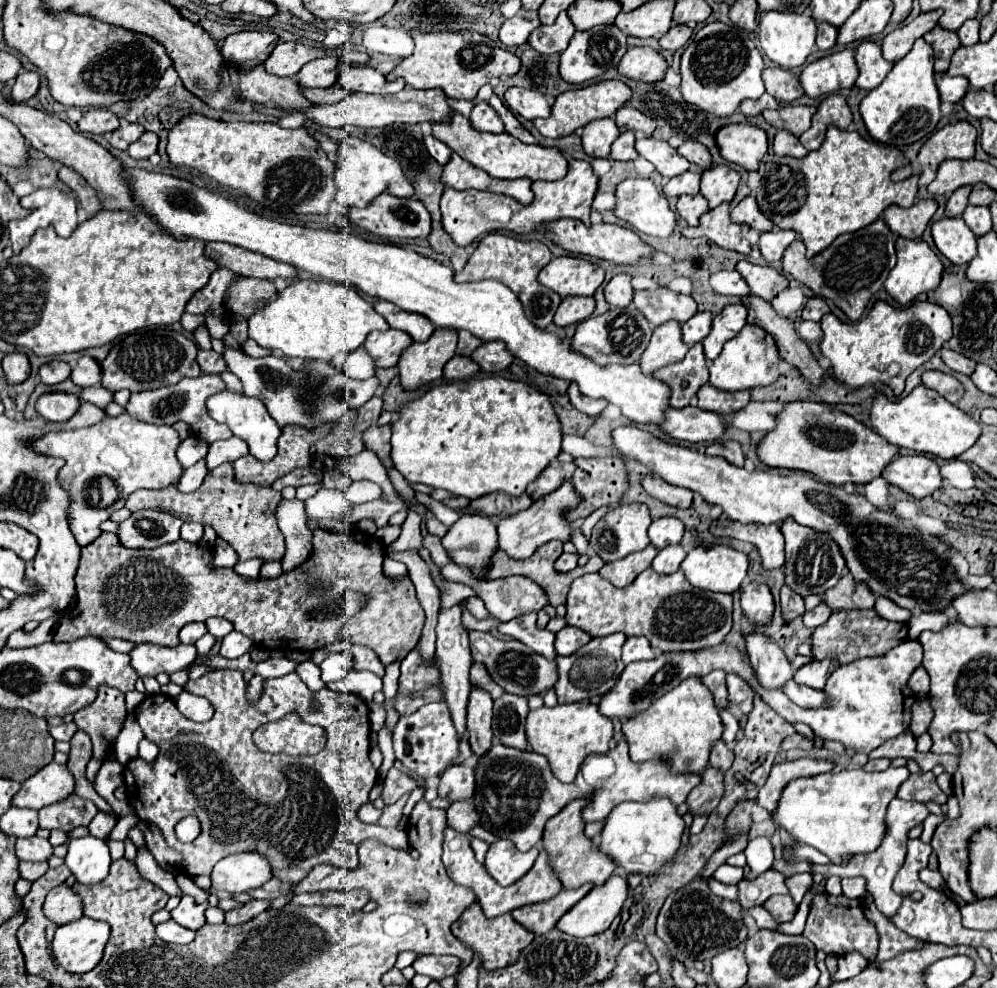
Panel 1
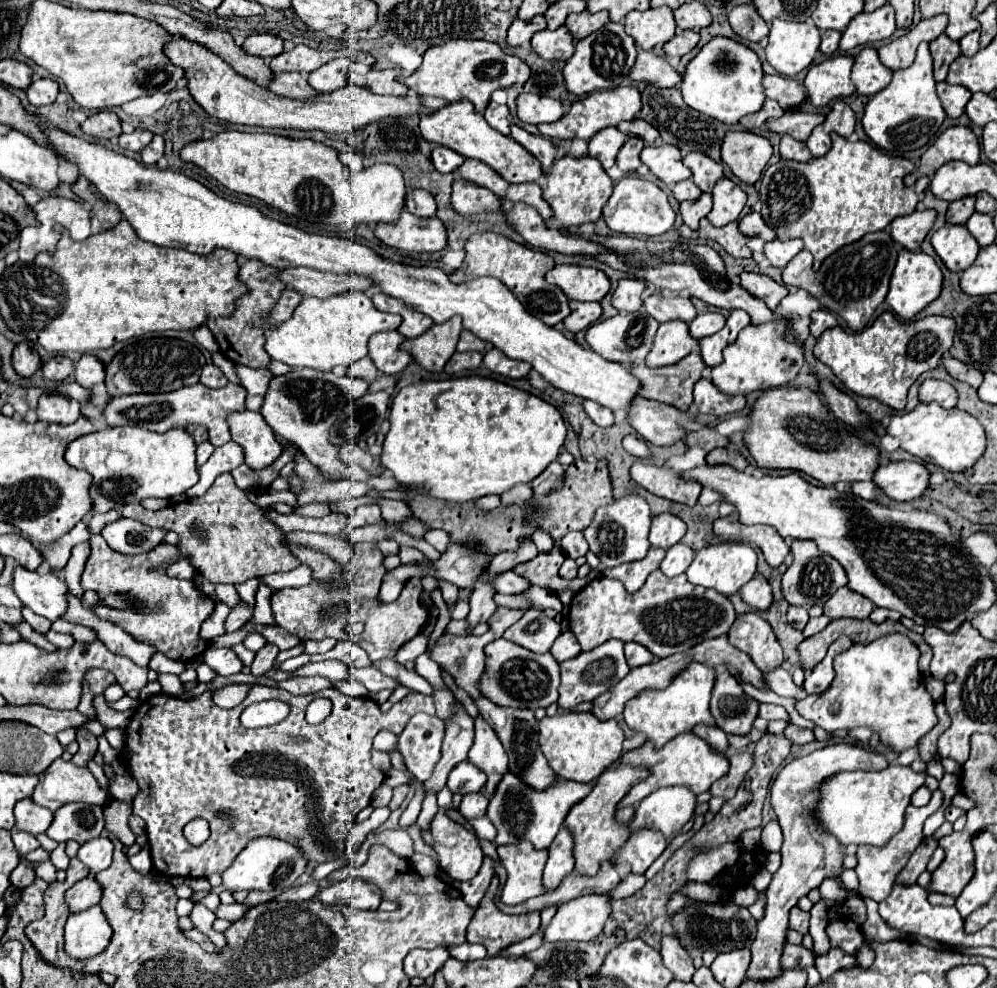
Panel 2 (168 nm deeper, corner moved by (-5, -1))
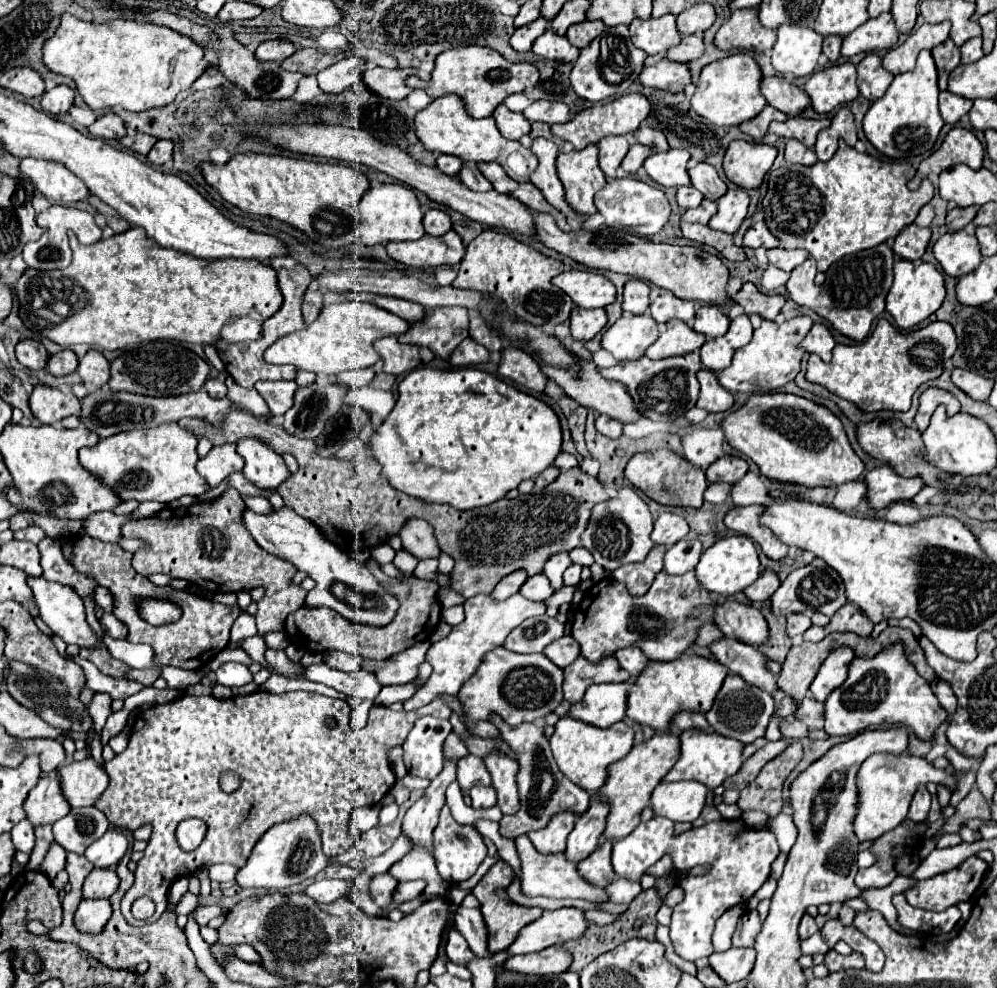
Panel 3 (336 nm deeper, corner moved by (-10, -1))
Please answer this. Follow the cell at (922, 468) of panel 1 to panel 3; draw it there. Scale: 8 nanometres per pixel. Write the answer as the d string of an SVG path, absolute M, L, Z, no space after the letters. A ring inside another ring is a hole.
M882 465L866 475L866 485L870 507L884 509L896 501L912 501L924 481L920 477L902 477L890 465Z

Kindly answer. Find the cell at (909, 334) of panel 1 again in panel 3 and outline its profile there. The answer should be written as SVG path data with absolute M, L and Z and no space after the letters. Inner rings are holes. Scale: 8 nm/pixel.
M880 319L876 329L860 345L858 343L856 345L838 343L832 351L830 363L822 363L822 359L818 355L810 353L806 379L812 381L812 383L824 385L832 393L856 403L864 411L882 411L882 409L908 411L914 391L922 383L934 379L934 377L940 377L942 371L944 371L944 361L950 359L954 355L954 351L956 351L956 333L954 333L952 325L946 323L946 321L934 321L934 323L930 323L930 325L926 325L924 329L918 329L918 331L900 331L890 321Z

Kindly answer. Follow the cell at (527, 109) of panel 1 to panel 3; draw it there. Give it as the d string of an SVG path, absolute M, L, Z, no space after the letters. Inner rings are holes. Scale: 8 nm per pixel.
M534 101L530 107L524 109L524 117L534 123L534 121L542 121L542 123L566 123L570 121L568 115L568 105L558 103L558 101Z

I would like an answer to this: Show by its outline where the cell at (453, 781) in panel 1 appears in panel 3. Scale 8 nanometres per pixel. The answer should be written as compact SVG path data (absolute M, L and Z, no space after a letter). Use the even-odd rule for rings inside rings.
M476 755L462 757L458 761L456 783L464 791L470 791L472 787L480 787L480 785L490 785L490 775L482 763L482 757L476 757Z

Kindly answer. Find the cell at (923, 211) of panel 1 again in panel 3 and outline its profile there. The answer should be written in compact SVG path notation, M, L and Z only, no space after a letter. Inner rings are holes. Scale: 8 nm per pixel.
M910 223L908 227L902 229L900 235L896 235L892 249L900 259L918 261L930 243L930 235L932 235L930 227L920 227L916 223Z

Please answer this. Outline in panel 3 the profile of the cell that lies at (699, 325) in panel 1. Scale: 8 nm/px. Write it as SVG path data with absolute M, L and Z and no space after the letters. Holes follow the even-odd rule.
M702 305L696 311L696 321L694 321L694 331L710 337L720 337L728 331L730 319L720 311L716 305Z

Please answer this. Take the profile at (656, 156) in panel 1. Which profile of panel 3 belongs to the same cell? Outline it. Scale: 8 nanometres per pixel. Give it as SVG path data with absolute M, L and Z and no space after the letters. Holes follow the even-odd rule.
M668 149L664 153L654 153L644 161L646 173L662 187L682 187L690 185L690 175L686 163L690 153L686 149Z

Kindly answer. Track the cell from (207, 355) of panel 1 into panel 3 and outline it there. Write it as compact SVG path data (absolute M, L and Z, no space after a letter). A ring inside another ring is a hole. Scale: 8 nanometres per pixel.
M208 379L204 383L204 389L210 393L210 397L216 397L216 399L226 397L226 393L228 393L228 389L226 389L226 385L224 385L222 379Z

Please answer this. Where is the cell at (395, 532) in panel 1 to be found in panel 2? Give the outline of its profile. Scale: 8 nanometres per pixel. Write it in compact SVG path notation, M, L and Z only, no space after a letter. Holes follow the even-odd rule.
M401 547L401 563L421 563L425 559L425 555L417 549L409 549L409 547Z

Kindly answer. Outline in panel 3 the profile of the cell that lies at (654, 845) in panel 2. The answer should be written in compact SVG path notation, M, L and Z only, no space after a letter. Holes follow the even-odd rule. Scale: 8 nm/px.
M654 815L650 821L640 823L626 839L614 843L612 867L618 877L640 881L646 869L652 867L664 853L672 855L673 870L688 871L694 865L710 865L708 875L684 877L677 881L676 885L684 889L686 897L682 899L682 911L674 911L670 923L670 939L676 953L686 961L696 961L714 951L710 937L716 919L726 909L748 901L762 887L780 849L776 837L766 827L752 829L722 821L692 827L689 831L674 835L674 823L666 817Z

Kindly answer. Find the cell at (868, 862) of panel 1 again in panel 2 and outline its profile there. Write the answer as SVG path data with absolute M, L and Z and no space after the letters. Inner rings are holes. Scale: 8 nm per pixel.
M933 791L931 795L931 801L925 805L925 807L913 807L909 805L907 811L905 811L905 825L903 829L893 835L893 839L889 839L889 843L885 843L885 847L869 847L869 845L859 845L859 851L857 851L857 857L859 857L859 863L855 867L855 873L859 877L859 889L861 889L861 895L863 897L869 897L873 901L885 901L887 895L891 893L893 889L893 883L895 883L895 877L897 873L907 865L909 857L913 855L913 851L921 845L921 841L925 839L923 837L923 823L925 819L935 813L943 803L943 797L941 797L941 791Z

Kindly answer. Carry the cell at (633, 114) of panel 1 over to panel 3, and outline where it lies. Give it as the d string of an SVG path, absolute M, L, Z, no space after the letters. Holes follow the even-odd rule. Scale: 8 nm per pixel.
M638 127L638 131L634 131L630 135L634 137L634 141L652 147L652 151L666 151L668 149L668 141L662 131L656 131L650 127Z

